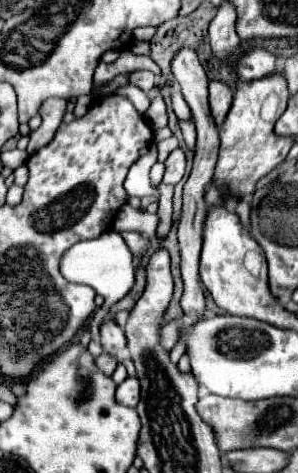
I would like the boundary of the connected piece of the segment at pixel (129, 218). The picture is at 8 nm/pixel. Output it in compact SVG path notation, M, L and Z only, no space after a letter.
M128 203L120 207L116 219L114 219L114 231L122 233L122 231L140 231L144 229L148 235L154 233L156 229L156 217L148 211L138 211L138 209L132 209Z

